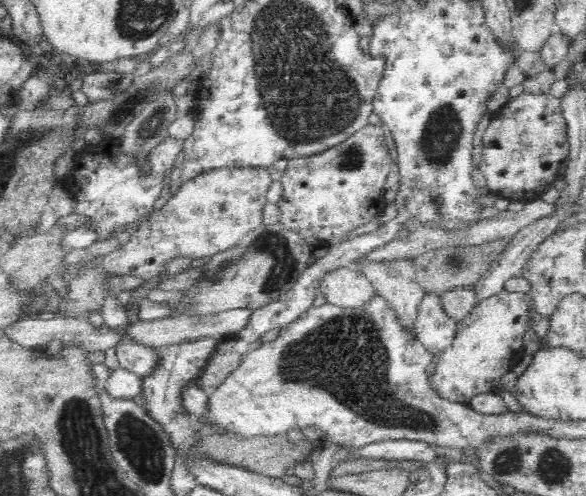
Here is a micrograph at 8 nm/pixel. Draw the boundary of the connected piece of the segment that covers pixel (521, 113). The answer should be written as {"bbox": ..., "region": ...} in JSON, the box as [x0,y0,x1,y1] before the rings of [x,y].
{"bbox":[479,91,570,203],"region":[[[523,91],[493,112],[482,142],[479,169],[490,194],[524,203],[539,199],[557,181],[561,163],[570,152],[567,122],[560,99],[547,93],[531,95]]]}

